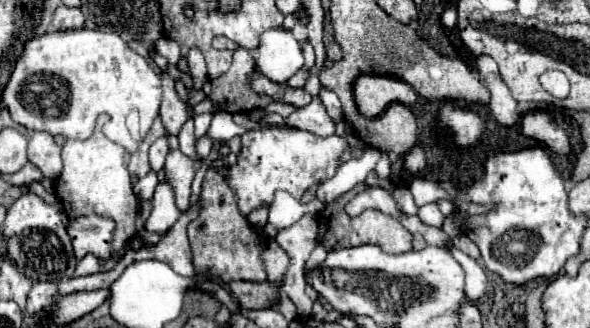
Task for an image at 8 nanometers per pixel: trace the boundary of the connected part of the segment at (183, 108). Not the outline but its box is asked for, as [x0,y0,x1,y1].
[160,73,190,135]

